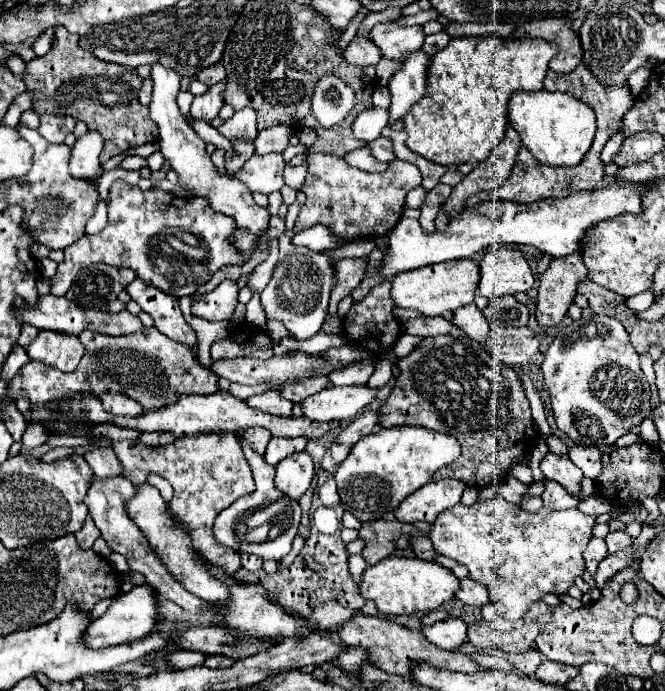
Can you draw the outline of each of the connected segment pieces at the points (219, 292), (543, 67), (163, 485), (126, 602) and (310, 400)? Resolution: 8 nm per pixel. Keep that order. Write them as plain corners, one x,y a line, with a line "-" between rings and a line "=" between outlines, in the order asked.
224,280
218,288
204,294
200,300
192,302
192,314
204,320
232,320
234,308
238,304
238,284
232,280
=
498,36
484,38
452,38
444,50
440,50
428,68
428,86
426,94
420,102
412,106
412,110
404,116
404,130
408,134
406,146
424,156
430,162
442,166
458,166
464,162
478,164
490,156
492,148
504,138
504,130
508,124
508,104
514,92
526,90
536,92
544,88
544,76
548,72
548,62
558,54
558,48
540,38
522,38
508,40
=
149,474
148,483
158,488
158,490
160,490
160,494
162,494
162,497
166,501
169,502
171,500
173,496
173,488
167,480
156,474
=
134,586
130,592
116,596
112,600
110,608
106,610
106,614
88,624
86,632
82,634
84,644
88,648
100,650
100,648
134,642
138,638
148,636
156,626
156,600
154,600
154,594
156,592
154,592
152,586
=
342,386
324,388
322,392
308,396
302,402
304,416
316,422
328,420
352,420
358,416
378,394
378,388
370,386

